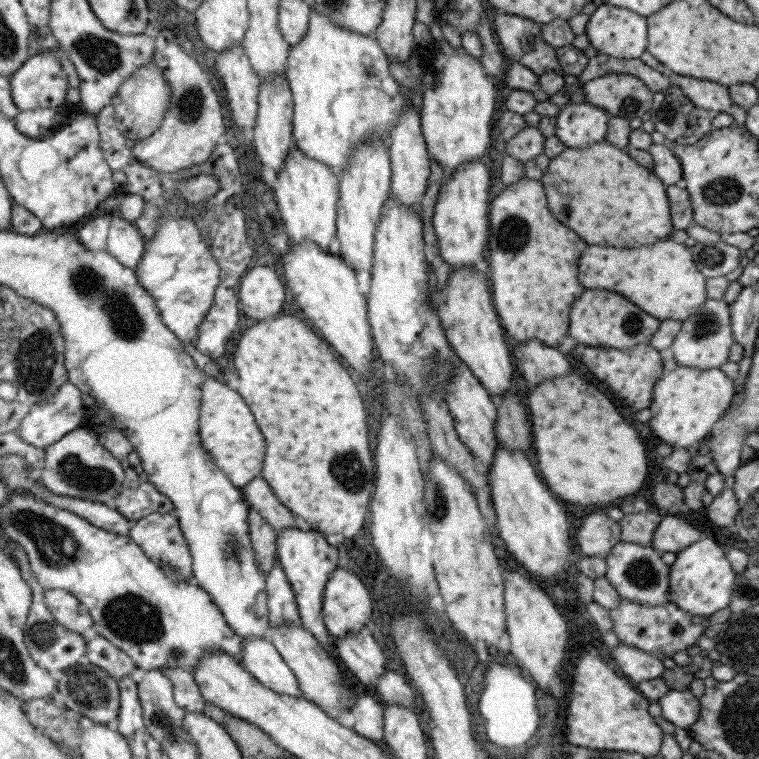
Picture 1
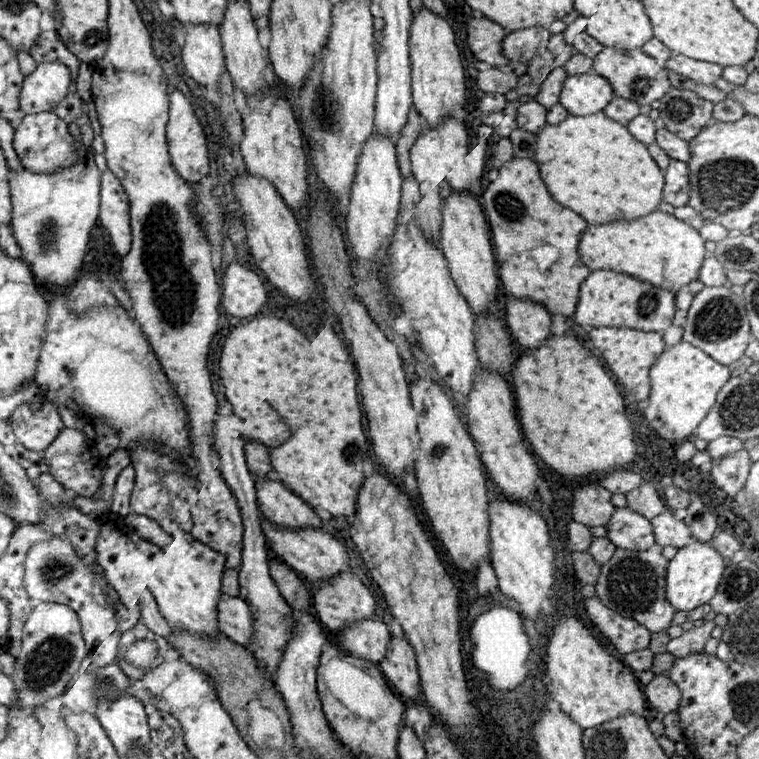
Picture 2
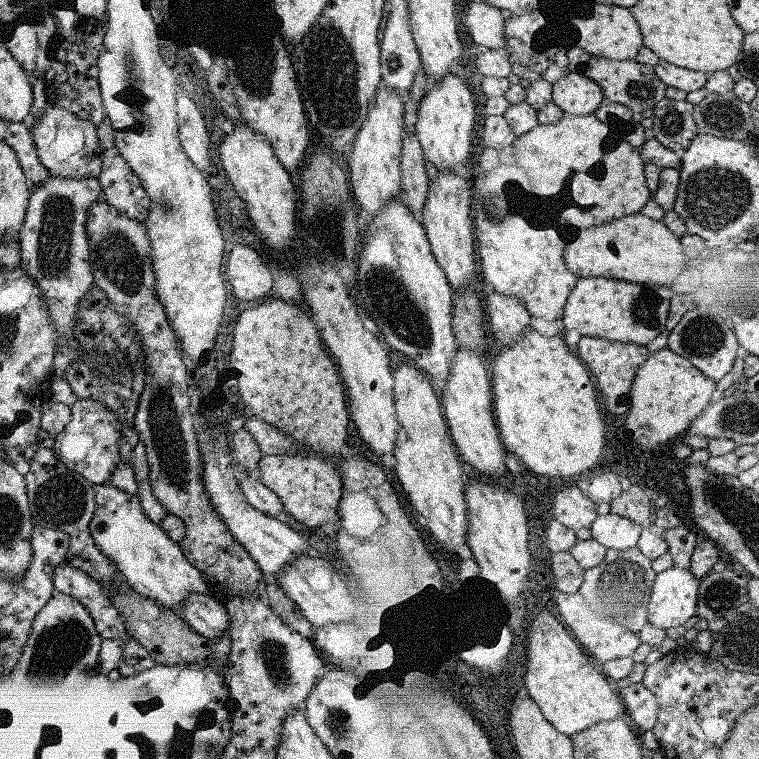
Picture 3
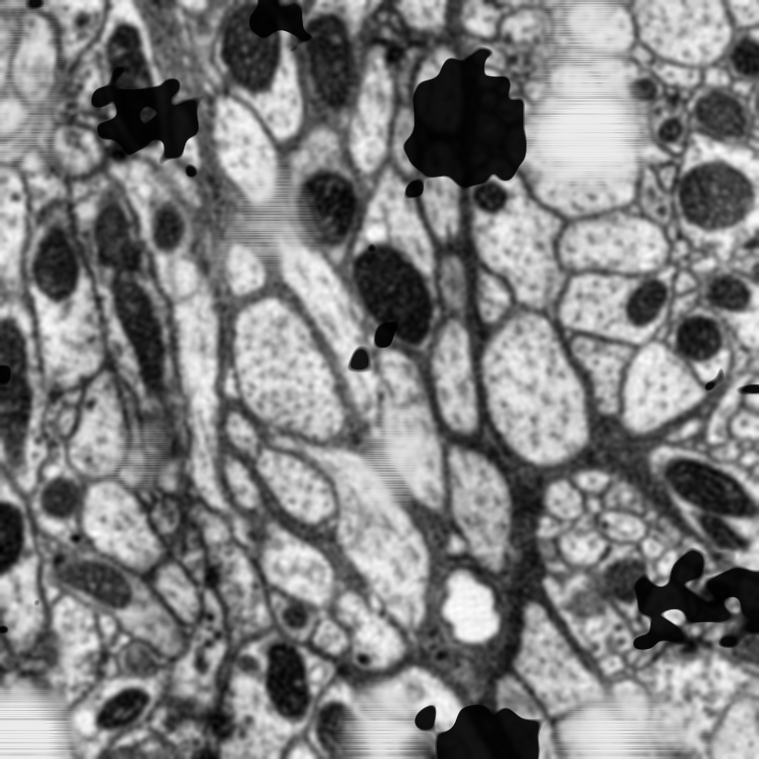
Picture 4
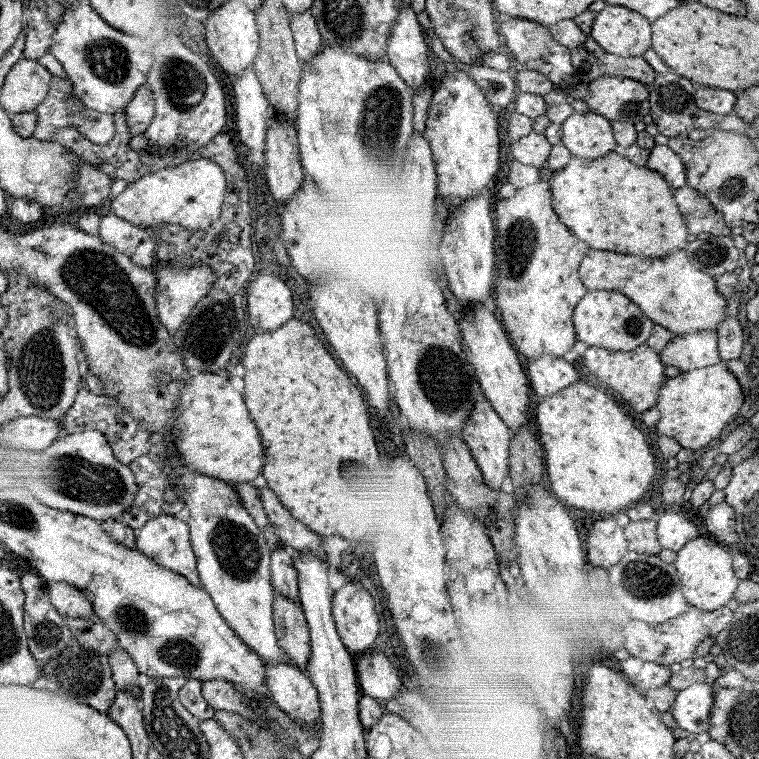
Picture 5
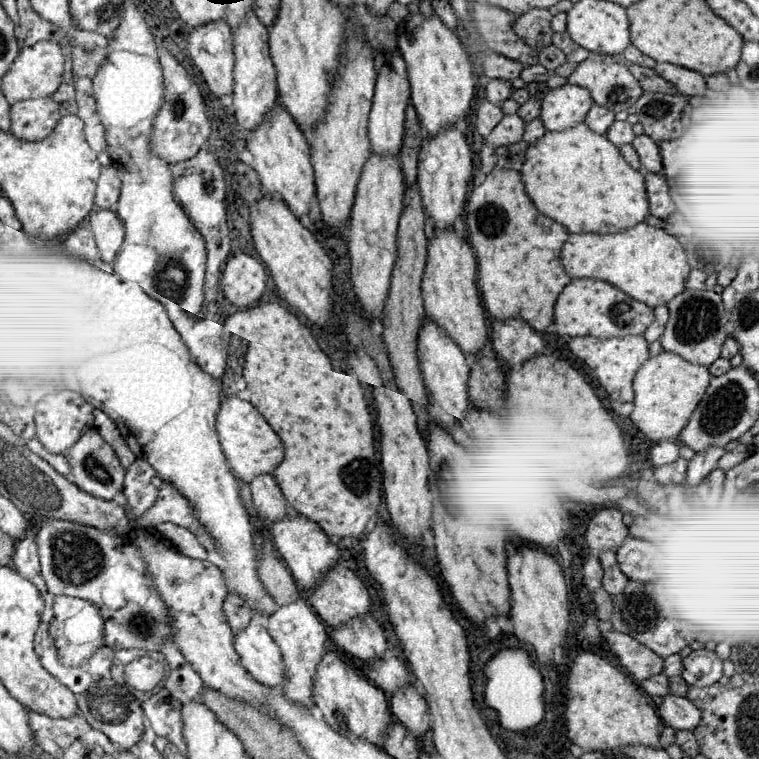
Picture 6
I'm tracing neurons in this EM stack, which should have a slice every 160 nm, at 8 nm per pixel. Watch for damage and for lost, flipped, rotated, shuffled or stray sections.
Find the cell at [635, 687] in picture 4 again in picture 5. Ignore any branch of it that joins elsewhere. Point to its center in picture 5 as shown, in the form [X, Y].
[692, 709]

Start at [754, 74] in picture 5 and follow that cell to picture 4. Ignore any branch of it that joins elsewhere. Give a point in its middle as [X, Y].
[680, 18]

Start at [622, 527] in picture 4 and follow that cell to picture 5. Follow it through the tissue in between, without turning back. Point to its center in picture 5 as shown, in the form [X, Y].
[650, 589]

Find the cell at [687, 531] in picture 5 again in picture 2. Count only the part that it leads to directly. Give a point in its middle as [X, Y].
[668, 531]

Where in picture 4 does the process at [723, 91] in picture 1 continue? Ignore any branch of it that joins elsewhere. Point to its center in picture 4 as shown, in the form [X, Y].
[672, 75]

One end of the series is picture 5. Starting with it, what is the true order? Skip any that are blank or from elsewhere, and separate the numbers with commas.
5, 1, 6, 2, 3, 4

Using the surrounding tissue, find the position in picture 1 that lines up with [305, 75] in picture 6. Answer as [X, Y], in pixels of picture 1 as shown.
[318, 82]

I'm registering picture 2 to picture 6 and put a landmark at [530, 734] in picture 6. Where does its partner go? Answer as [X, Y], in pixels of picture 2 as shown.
[526, 715]

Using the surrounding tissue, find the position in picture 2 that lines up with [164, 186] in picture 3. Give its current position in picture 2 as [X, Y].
[155, 198]

